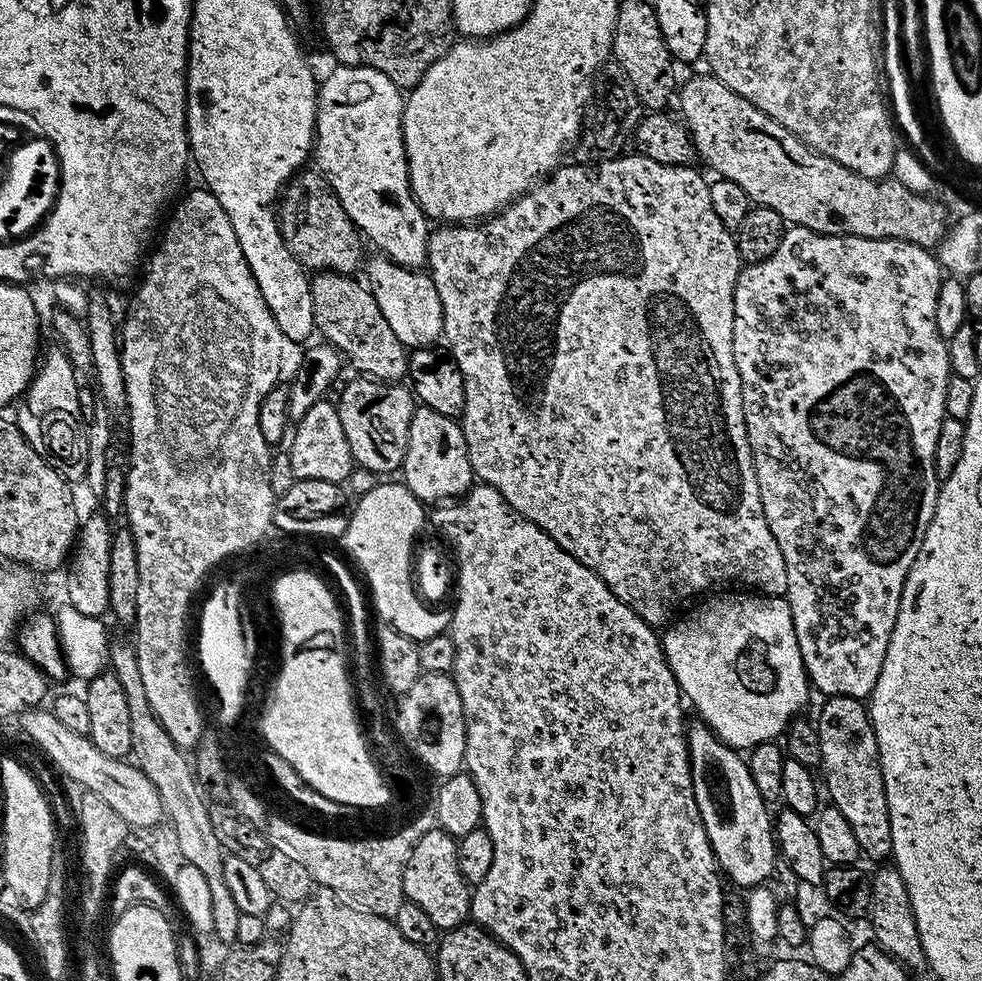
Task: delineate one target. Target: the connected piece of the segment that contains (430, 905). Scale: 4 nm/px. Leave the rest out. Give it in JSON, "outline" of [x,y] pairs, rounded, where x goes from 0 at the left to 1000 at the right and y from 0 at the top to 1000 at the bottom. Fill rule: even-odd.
{"outline":[[[446,842],[429,847],[426,858],[411,884],[411,912],[430,924],[445,948],[464,946],[478,937],[481,929],[481,905],[466,887],[466,856]]]}

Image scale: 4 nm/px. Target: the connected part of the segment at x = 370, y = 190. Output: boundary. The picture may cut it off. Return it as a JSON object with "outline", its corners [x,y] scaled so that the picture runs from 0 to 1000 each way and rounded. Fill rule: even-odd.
{"outline":[[[339,68],[334,78],[327,81],[322,96],[322,138],[320,167],[331,186],[340,194],[348,214],[367,233],[368,242],[383,252],[384,258],[411,273],[427,274],[436,264],[438,225],[422,202],[415,176],[411,148],[411,103],[408,90],[393,75],[380,69]]]}

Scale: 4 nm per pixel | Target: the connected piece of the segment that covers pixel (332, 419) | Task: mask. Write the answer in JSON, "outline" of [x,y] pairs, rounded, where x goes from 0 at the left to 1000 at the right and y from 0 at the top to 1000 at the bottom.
{"outline":[[[329,406],[320,411],[320,414],[312,419],[312,424],[299,432],[291,460],[302,489],[324,487],[324,491],[350,493],[359,479],[358,460],[356,451],[352,451],[352,442],[348,439],[345,415],[339,409],[337,412],[335,408]]]}

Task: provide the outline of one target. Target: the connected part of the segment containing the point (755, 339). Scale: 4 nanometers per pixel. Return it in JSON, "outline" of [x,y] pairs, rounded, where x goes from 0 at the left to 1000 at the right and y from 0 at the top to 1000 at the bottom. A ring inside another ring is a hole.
{"outline":[[[807,230],[801,233],[788,259],[774,269],[763,269],[755,272],[754,282],[747,292],[747,373],[752,373],[752,385],[756,389],[756,422],[760,430],[760,442],[766,460],[766,474],[772,487],[772,504],[776,504],[776,520],[780,524],[780,532],[784,532],[784,544],[792,552],[792,561],[796,561],[796,569],[800,569],[800,609],[804,618],[804,626],[809,634],[809,646],[813,650],[813,663],[817,667],[819,681],[823,684],[823,696],[828,702],[836,705],[836,710],[860,709],[883,715],[887,710],[890,699],[894,695],[894,687],[898,687],[898,675],[902,675],[902,659],[906,659],[906,646],[910,642],[910,634],[914,630],[914,618],[919,614],[919,601],[925,588],[931,569],[935,569],[935,561],[939,557],[939,548],[943,544],[943,536],[951,528],[951,516],[955,501],[955,488],[952,481],[952,455],[955,453],[956,439],[962,427],[963,393],[965,384],[969,382],[969,374],[965,368],[965,353],[955,340],[955,332],[951,332],[951,312],[955,308],[955,296],[959,284],[957,266],[944,253],[936,253],[933,249],[918,245],[891,245],[890,243],[874,243],[873,241],[836,241],[834,236],[826,236],[824,232]]]}

